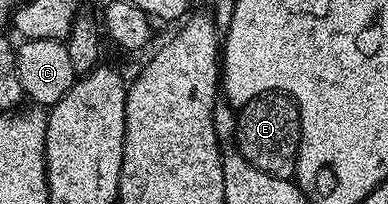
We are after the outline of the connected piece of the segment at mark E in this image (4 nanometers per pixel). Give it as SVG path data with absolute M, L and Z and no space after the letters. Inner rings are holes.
M267 93L241 106L239 113L242 114L238 117L236 148L242 152L244 159L248 159L252 167L268 175L293 178L294 168L298 162L300 136L298 106L294 104L294 101L284 93Z

